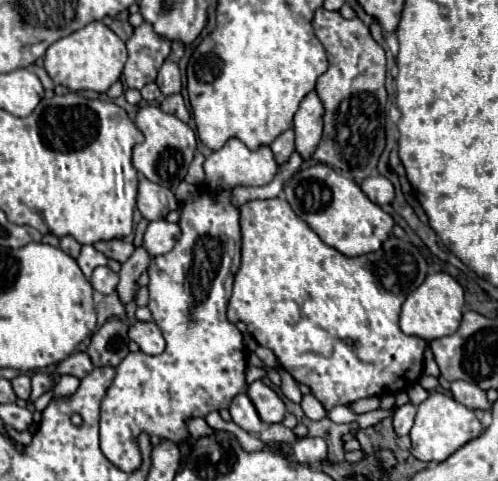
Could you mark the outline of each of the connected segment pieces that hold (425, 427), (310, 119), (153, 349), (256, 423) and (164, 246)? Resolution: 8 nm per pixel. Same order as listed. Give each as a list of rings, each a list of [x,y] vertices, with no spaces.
[[[430,393],[430,397],[418,405],[416,421],[410,431],[410,439],[412,439],[410,453],[420,461],[440,463],[440,461],[446,461],[464,443],[476,439],[480,433],[482,433],[482,425],[476,419],[472,409],[460,405],[456,399],[444,393]]]
[[[314,91],[304,97],[298,113],[294,115],[296,151],[306,161],[314,155],[314,151],[318,149],[318,143],[322,139],[322,115],[324,115],[324,107]]]
[[[136,321],[128,329],[128,337],[138,343],[138,347],[148,355],[158,355],[164,351],[164,337],[154,321]]]
[[[236,395],[232,399],[232,405],[230,405],[230,415],[232,415],[232,421],[242,427],[244,431],[250,431],[250,433],[260,433],[260,429],[264,427],[260,415],[256,413],[256,407],[252,405],[250,397],[248,395]]]
[[[166,219],[152,221],[146,229],[146,235],[144,235],[144,247],[150,255],[168,253],[176,245],[180,233],[182,231],[180,231],[178,223],[170,223]]]

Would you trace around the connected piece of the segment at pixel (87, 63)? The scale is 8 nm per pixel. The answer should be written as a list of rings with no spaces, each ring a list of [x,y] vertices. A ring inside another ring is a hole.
[[[94,21],[62,39],[52,43],[44,55],[44,69],[56,85],[64,85],[70,91],[96,91],[104,93],[112,83],[116,83],[122,75],[122,67],[126,63],[126,45],[124,41],[112,33],[104,23]]]

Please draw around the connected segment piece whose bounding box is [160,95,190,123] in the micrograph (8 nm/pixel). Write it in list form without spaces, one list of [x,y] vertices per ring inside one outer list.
[[[182,95],[166,97],[166,99],[162,101],[162,105],[160,105],[160,107],[162,107],[166,113],[172,113],[174,117],[178,117],[178,119],[180,119],[180,121],[184,121],[184,123],[188,123],[188,121],[190,121],[190,111],[186,109]]]

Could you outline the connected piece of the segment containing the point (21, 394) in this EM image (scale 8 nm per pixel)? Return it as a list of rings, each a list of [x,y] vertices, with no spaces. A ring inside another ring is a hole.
[[[22,373],[16,379],[12,379],[12,387],[14,387],[14,393],[18,395],[18,399],[28,401],[28,397],[30,397],[30,377],[28,375]]]

